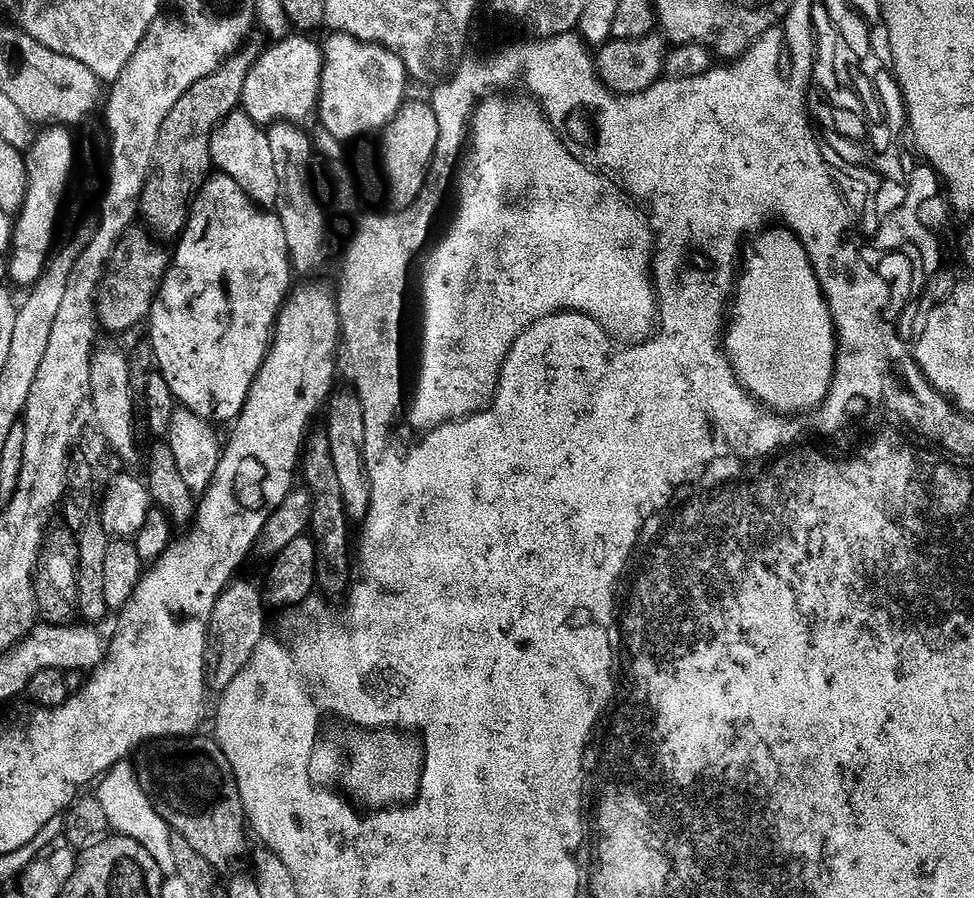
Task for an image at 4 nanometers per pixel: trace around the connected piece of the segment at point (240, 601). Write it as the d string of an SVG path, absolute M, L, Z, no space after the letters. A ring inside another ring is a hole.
M233 579L225 588L224 593L216 599L212 621L208 624L208 658L207 667L210 669L210 688L216 694L234 682L239 672L251 662L256 655L258 642L266 635L264 628L264 610L266 611L265 593L258 583L251 584L248 580Z

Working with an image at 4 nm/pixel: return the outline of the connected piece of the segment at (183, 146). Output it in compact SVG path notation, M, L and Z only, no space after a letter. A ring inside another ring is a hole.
M251 42L245 43L239 50L233 52L216 72L194 82L194 86L190 86L190 90L186 90L186 94L182 94L182 98L178 98L174 110L170 110L170 114L166 114L166 118L162 122L162 130L158 134L158 146L154 150L152 171L148 173L146 186L139 198L139 215L142 217L143 223L157 237L163 238L165 241L175 241L188 224L188 209L196 193L204 187L205 180L209 179L214 168L212 135L230 113L241 107L242 86L246 86L246 78L252 67L258 62L261 51L261 45L251 44Z

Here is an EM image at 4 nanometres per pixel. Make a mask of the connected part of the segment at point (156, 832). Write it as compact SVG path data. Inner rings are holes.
M126 760L117 761L109 767L108 772L106 772L99 781L99 784L101 784L98 791L96 791L96 797L104 808L106 818L109 820L111 829L117 835L134 839L144 850L146 850L148 854L150 854L152 858L154 858L155 862L158 863L161 873L165 876L173 875L175 873L175 864L174 857L170 850L170 840L173 832L168 823L158 814L156 810L154 810L153 804L141 788L135 767L133 765L131 767L128 763L129 761Z

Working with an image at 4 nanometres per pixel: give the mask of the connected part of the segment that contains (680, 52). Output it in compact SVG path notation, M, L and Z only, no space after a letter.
M659 35L645 36L643 40L614 40L595 53L596 74L608 91L621 96L634 96L637 92L644 92L661 79L660 71L669 80L686 80L698 78L702 74L711 72L714 67L714 57L707 48L700 44L684 44L673 47L672 53L664 60L665 41Z

